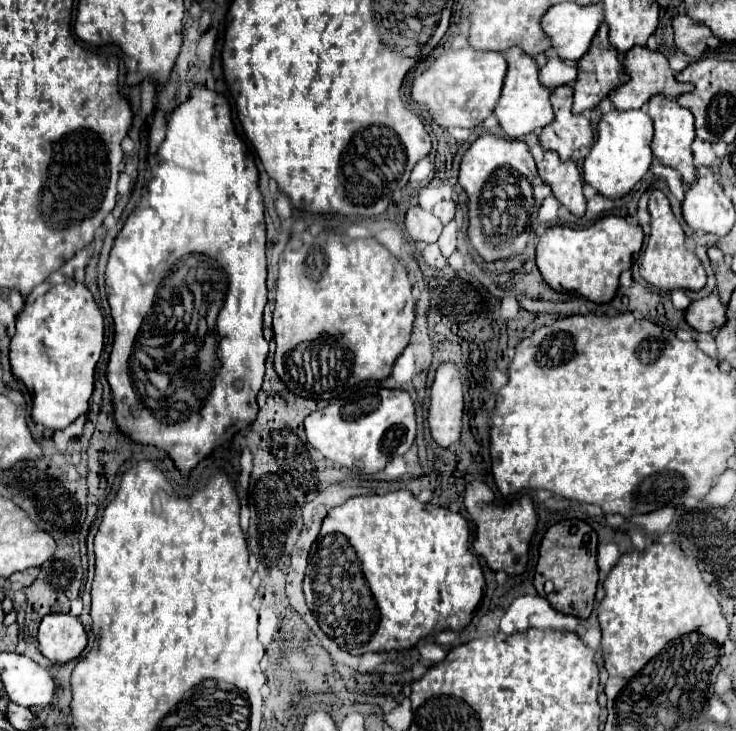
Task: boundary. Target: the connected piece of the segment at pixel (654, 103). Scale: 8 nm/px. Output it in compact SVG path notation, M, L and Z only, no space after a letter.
M655 95L647 103L647 111L653 117L655 123L655 137L651 143L653 155L669 167L675 167L685 183L691 183L695 179L695 163L693 163L693 153L691 153L691 143L695 139L695 127L693 127L693 115L689 109L683 109L675 99L665 97L665 95Z

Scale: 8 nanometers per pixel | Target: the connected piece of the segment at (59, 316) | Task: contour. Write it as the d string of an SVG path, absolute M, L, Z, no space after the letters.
M67 279L61 285L49 287L45 295L25 305L25 309L19 313L17 331L9 347L9 359L11 359L13 375L27 385L33 397L31 417L35 423L41 423L57 431L57 429L65 429L79 415L87 413L89 399L93 395L95 365L103 351L103 329L105 325L103 325L103 315L99 311L99 305L95 303L91 291L85 289L83 283L77 283L75 279Z

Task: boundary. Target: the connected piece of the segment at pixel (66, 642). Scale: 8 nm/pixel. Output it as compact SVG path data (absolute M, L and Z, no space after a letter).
M45 615L39 625L39 649L53 663L67 663L87 647L87 631L79 617Z

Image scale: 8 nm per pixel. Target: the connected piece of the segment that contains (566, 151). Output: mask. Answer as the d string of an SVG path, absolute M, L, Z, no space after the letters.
M571 85L555 87L551 93L555 121L549 123L539 135L543 149L557 151L563 161L569 159L575 149L593 145L593 125L589 117L583 113L575 115L571 111L571 103L573 103L573 87Z

